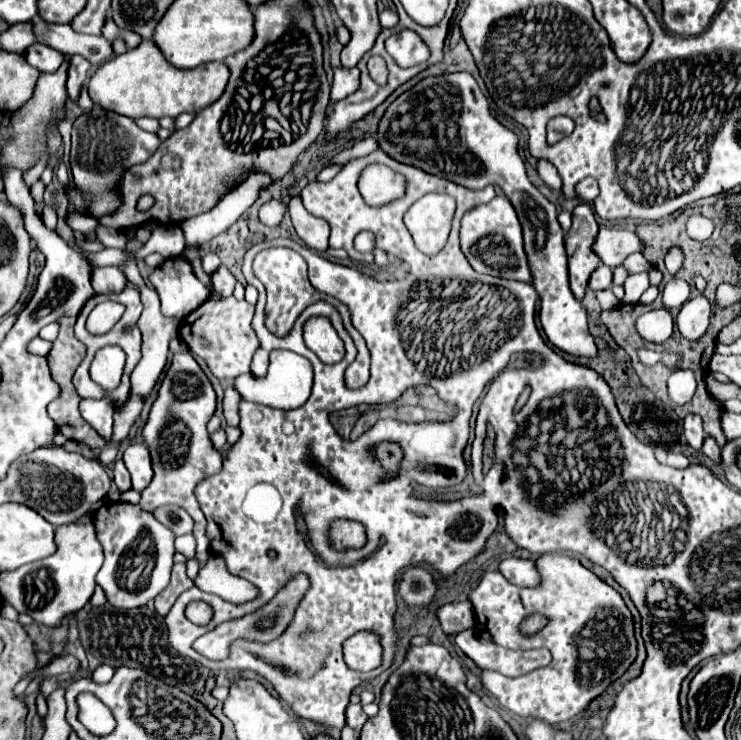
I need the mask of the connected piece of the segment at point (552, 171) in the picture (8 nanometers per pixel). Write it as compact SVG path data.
M545 159L537 160L537 173L540 174L540 178L544 180L544 184L548 184L552 190L562 190L562 180L558 176L556 168Z

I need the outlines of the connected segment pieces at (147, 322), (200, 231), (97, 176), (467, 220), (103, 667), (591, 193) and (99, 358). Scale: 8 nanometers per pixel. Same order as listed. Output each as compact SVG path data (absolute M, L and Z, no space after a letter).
M126 262L126 264L120 266L120 270L122 270L124 276L128 278L128 282L136 282L136 284L138 284L140 294L142 294L144 312L142 312L142 316L140 316L140 320L138 320L138 328L140 328L140 332L142 332L142 358L140 358L140 362L136 364L134 372L130 374L130 382L132 382L132 390L130 390L130 392L146 400L146 398L150 396L152 388L156 386L156 382L158 382L158 378L160 378L164 366L166 366L166 360L168 360L168 344L170 344L170 340L174 338L174 334L178 334L180 322L178 322L176 318L166 318L166 316L160 314L160 300L158 300L158 294L156 294L152 288L148 288L148 286L144 284L144 280L142 280L142 276L140 276L140 272L138 272L136 262Z
M252 176L246 184L240 184L238 190L234 188L232 194L228 194L214 210L192 216L180 224L186 236L186 246L194 244L206 244L214 236L222 234L232 226L258 198L258 186L264 184L262 176Z
M94 106L92 110L80 114L72 126L72 176L74 184L84 190L88 208L94 216L114 212L120 206L120 196L116 192L116 182L122 172L134 164L146 162L160 146L156 134L146 132L134 124L132 118L120 116L116 112Z
M496 196L488 204L480 204L468 210L462 218L460 240L462 252L476 272L508 280L532 282L532 272L522 244L522 226L506 196Z
M100 664L94 672L92 672L92 680L98 682L98 684L106 684L114 674L114 668L108 666L108 664Z
M586 178L586 180L582 180L582 182L576 186L576 194L578 194L580 200L584 200L584 202L592 202L592 200L600 194L600 190L598 190L598 182L596 182L594 178Z
M106 346L96 352L90 366L90 378L102 388L114 390L120 384L124 362L126 354L120 346Z

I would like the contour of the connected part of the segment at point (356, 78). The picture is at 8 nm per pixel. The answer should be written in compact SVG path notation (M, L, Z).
M344 66L334 68L334 84L332 84L330 104L336 102L338 98L348 96L348 92L352 94L358 86L360 86L360 70L356 66L354 68L344 68Z

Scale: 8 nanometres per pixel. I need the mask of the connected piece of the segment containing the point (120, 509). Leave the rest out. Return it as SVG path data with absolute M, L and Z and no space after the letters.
M104 504L94 514L98 540L104 548L104 564L96 574L96 582L104 588L106 598L116 608L140 608L154 600L170 582L174 534L152 514L134 504Z

